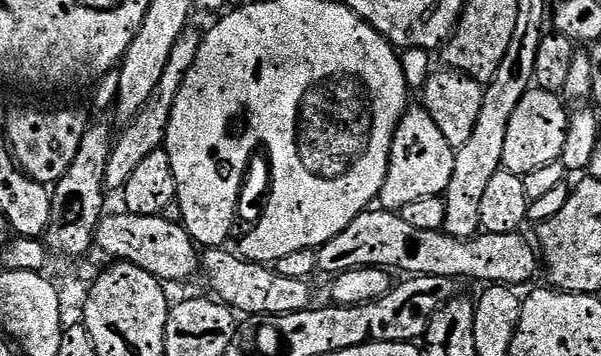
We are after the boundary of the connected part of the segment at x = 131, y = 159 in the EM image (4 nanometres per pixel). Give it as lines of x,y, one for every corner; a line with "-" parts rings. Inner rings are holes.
189,24
181,32
181,36
177,36
177,44
173,44
173,52
169,52
169,64
165,64
165,73
157,83
153,96
149,96
145,108
135,117
135,121
126,123
124,130
127,131
120,138
118,135
117,141
112,145
111,159
105,179
108,191
122,191
133,176
137,164
141,164
141,160
145,160
145,156
149,156
149,152
160,149
164,145
170,114
173,112
177,100
177,92
181,92
181,84
185,84
185,76
189,72
189,68
193,68
193,64
197,60
197,52
205,37
204,27
195,25

